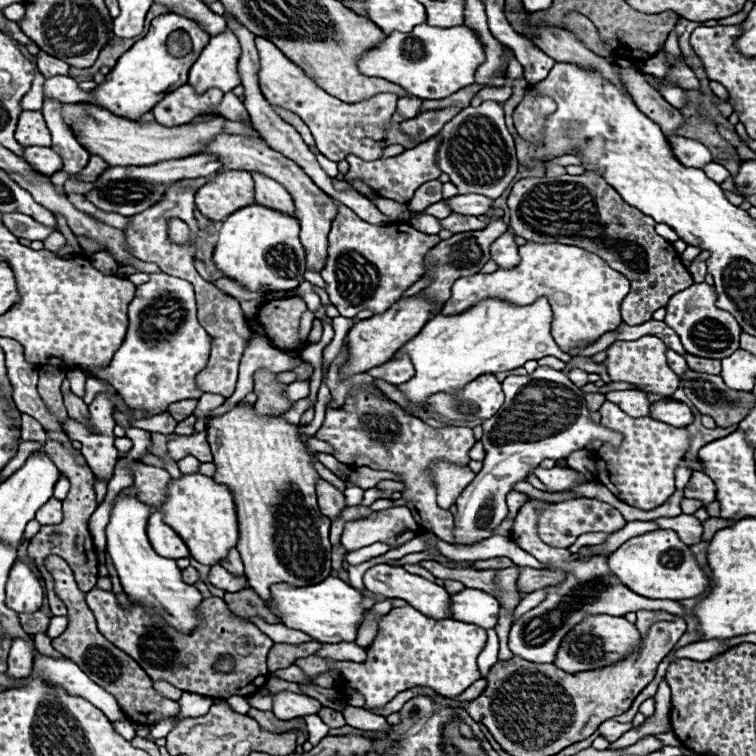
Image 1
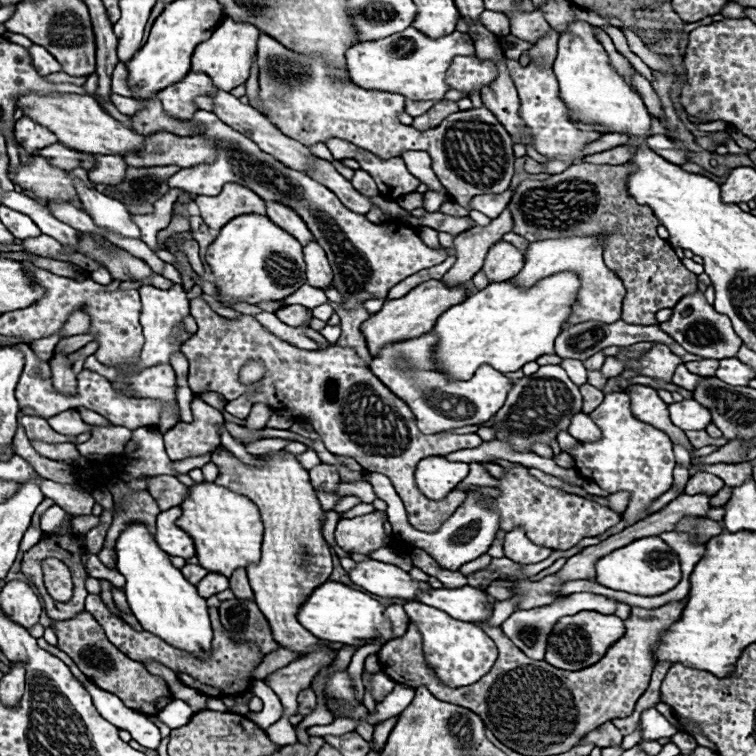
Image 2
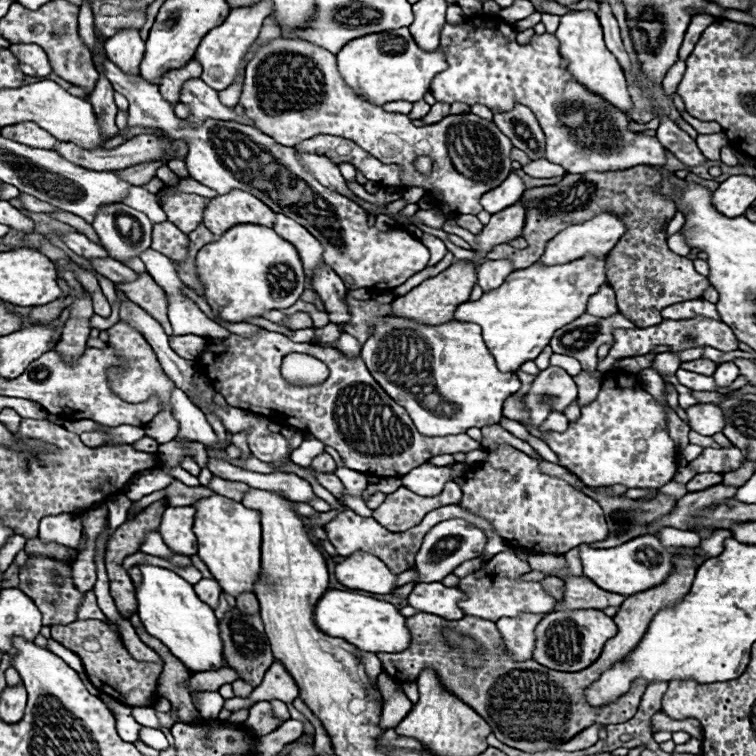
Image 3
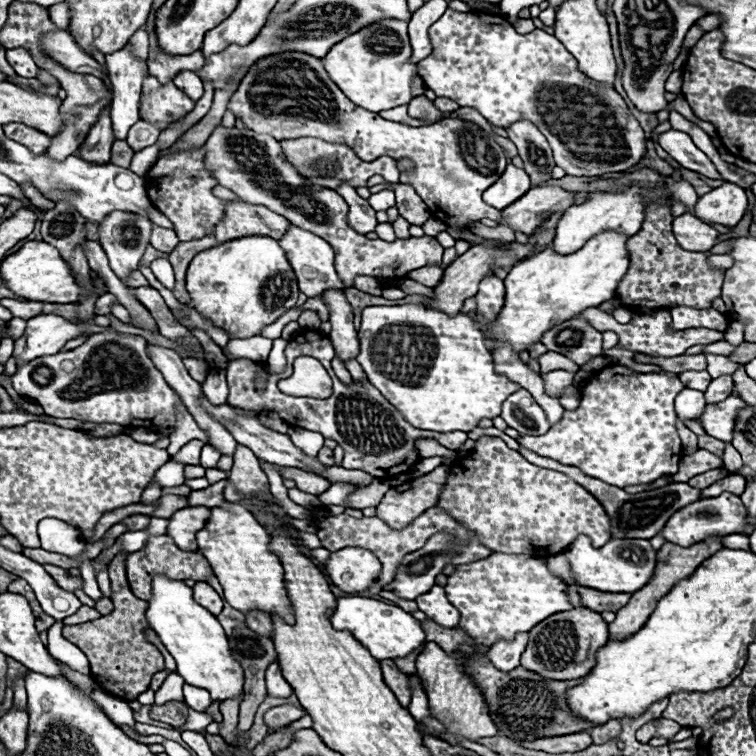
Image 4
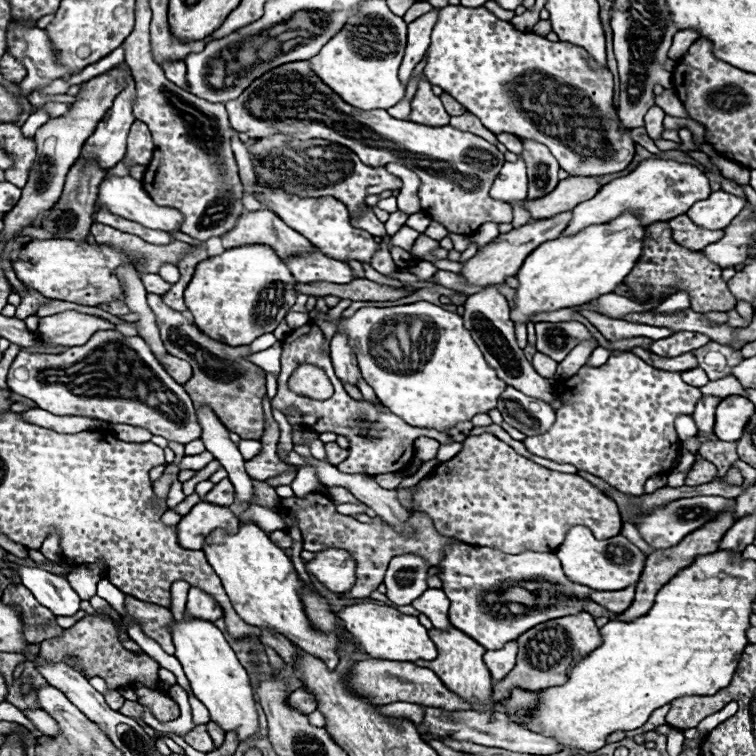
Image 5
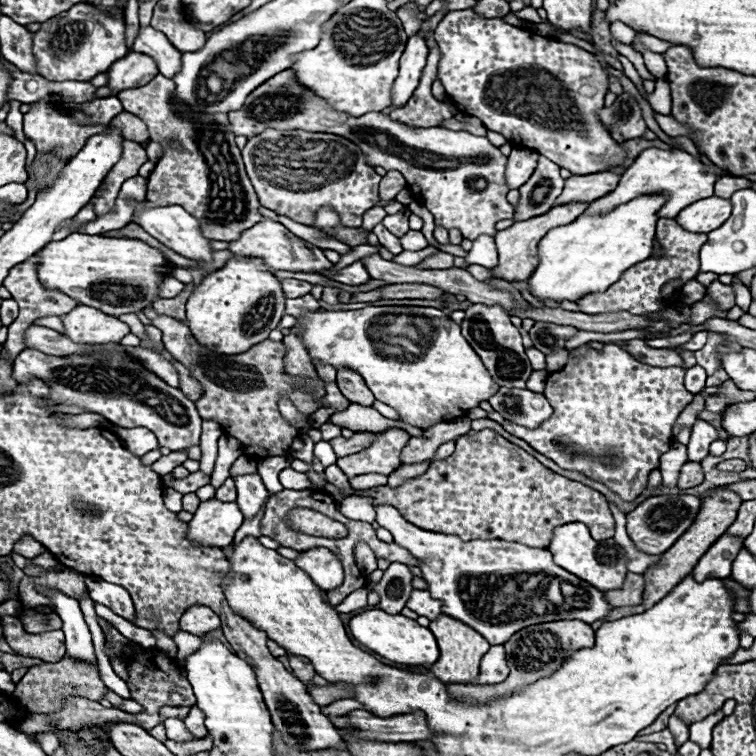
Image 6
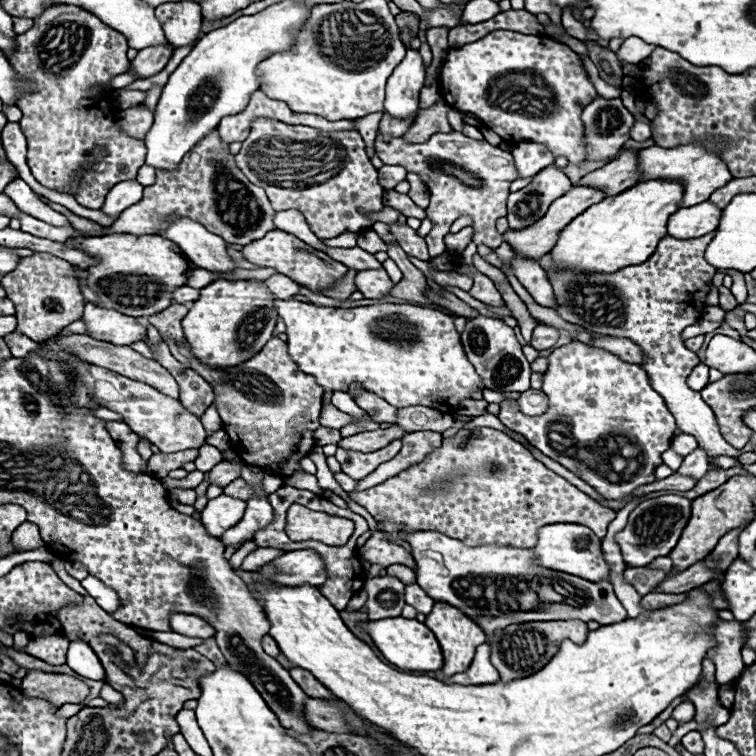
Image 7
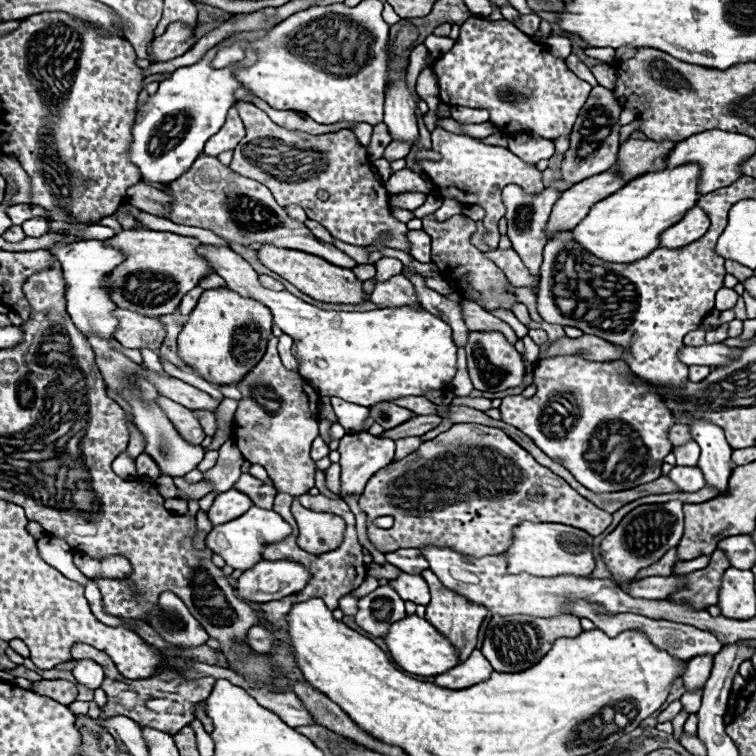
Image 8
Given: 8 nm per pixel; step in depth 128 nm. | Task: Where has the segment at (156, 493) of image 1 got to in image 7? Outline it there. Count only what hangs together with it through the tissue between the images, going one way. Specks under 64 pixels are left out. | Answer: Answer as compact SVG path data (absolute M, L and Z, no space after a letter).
M238 478L238 480L230 482L230 484L224 488L224 494L232 496L232 498L240 498L240 500L244 500L244 498L248 498L248 494L252 494L252 490L246 486L246 482L244 482L242 478Z

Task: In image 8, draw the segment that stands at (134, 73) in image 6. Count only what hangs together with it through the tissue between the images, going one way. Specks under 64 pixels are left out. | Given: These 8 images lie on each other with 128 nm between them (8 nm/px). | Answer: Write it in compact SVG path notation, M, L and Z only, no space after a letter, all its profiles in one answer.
M170 24L162 36L156 36L152 40L152 60L156 62L168 62L176 56L182 56L188 52L194 44L194 30L184 24Z

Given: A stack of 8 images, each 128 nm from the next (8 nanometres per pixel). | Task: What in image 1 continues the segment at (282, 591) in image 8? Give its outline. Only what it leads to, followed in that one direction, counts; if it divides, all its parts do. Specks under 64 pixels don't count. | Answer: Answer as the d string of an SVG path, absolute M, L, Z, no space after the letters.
M376 564L372 566L370 570L366 570L364 574L364 586L374 592L374 594L380 594L384 598L402 598L406 600L408 604L412 604L416 610L420 610L422 614L434 618L434 620L446 620L446 618L452 618L452 612L450 612L450 594L434 584L434 582L428 582L416 574L410 574L406 572L404 568L394 568L394 566L388 566L388 564Z

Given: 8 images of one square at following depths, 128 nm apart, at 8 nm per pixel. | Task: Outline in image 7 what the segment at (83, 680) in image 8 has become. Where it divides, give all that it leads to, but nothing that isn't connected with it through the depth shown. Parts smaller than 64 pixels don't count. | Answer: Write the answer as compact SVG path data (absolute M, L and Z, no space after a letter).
M80 640L70 642L66 658L68 658L66 664L76 674L80 674L84 678L90 678L90 680L102 680L104 678L104 668L102 668L98 656L94 654L94 650L84 640L82 642Z

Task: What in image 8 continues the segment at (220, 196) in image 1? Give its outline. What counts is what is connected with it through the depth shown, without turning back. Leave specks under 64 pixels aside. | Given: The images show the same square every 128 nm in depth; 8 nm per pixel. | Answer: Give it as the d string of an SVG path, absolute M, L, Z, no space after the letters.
M262 244L258 248L258 260L270 268L272 272L280 274L284 280L294 284L300 292L308 294L314 300L328 302L328 304L362 304L368 300L368 296L362 292L362 282L354 276L350 268L340 268L324 258L318 258L314 254L306 254L302 250L290 250L290 248L278 248L274 244Z

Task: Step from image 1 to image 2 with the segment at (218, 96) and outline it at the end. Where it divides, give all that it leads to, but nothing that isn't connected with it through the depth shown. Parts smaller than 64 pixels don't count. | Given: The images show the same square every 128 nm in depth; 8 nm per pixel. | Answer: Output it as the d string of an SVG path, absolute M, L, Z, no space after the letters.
M188 72L184 80L180 80L176 86L168 86L166 90L158 92L158 100L162 102L166 114L174 120L190 120L198 108L194 104L194 98L216 94L218 88L212 84L212 80L206 74Z

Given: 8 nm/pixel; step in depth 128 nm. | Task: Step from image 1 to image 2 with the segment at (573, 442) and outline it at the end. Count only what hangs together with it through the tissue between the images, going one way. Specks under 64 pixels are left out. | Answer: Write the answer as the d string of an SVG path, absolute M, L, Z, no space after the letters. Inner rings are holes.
M546 364L540 366L532 376L524 376L512 382L508 398L492 418L490 428L494 430L496 440L510 442L516 452L532 452L532 444L542 442L550 446L558 432L568 430L572 416L578 412L582 412L582 396L578 386L560 366ZM372 474L370 484L374 486L378 498L388 502L386 514L388 514L388 522L392 526L392 532L398 534L402 540L406 540L406 542L410 542L410 544L414 544L418 548L424 548L446 570L458 570L462 564L466 564L470 560L476 560L478 556L486 554L488 548L492 546L492 540L494 540L498 528L500 528L500 514L492 506L482 504L482 500L492 502L492 496L482 494L478 488L466 492L464 502L458 506L458 510L452 514L452 518L448 522L444 522L444 526L438 532L424 534L424 532L418 532L416 528L412 528L408 524L408 516L406 516L406 510L402 506L402 500L396 494L392 482L384 474Z

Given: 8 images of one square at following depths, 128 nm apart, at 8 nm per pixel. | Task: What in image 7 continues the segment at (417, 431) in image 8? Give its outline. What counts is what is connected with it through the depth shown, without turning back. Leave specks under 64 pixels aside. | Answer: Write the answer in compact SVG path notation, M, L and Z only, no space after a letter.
M398 426L392 428L378 428L378 430L370 430L370 432L360 432L348 438L342 438L338 442L340 448L344 450L360 450L360 452L372 452L372 450L380 450L380 446L386 446L388 442L392 442L392 438L402 438L406 432Z

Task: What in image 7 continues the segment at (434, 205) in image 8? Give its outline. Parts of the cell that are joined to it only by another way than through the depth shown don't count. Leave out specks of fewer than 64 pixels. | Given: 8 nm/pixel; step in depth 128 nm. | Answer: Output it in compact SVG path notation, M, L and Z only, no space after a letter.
M396 190L384 192L384 206L400 210L404 216L414 216L414 218L420 218L420 220L426 218L424 208L418 208L406 194L398 194Z

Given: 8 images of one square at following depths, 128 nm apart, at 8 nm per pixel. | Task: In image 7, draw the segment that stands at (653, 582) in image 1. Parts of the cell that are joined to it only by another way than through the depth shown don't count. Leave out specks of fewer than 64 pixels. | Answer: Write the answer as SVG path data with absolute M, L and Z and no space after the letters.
M578 524L544 526L538 532L538 544L532 550L536 550L538 562L546 568L560 570L560 572L566 572L572 576L580 576L580 578L586 578L590 582L610 580L610 566L604 560L602 540L596 538L596 534L592 530L588 530L586 526L578 526Z

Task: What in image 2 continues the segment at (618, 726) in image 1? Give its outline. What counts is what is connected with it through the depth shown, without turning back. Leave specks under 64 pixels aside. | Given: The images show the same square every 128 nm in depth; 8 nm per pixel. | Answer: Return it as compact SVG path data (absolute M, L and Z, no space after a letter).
M606 722L606 724L598 726L598 730L592 730L592 732L584 738L584 742L580 742L580 744L586 744L586 742L592 742L592 744L596 744L596 746L606 748L606 746L620 744L620 742L622 742L622 734L620 734L620 730L618 730L612 722Z

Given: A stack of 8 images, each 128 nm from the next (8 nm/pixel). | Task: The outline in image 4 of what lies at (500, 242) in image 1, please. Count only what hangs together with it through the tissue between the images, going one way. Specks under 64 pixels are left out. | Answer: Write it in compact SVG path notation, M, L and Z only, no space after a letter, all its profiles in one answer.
M486 276L474 298L478 304L476 310L480 310L484 318L492 318L492 314L496 314L496 310L504 304L504 282L498 276Z

